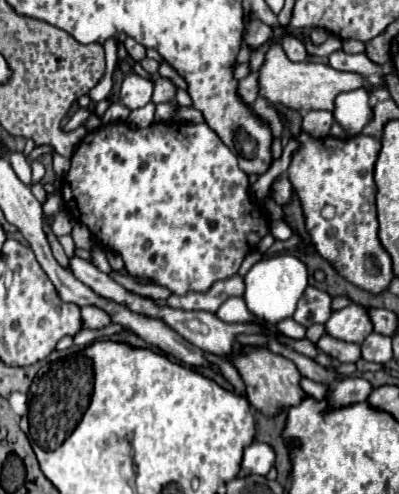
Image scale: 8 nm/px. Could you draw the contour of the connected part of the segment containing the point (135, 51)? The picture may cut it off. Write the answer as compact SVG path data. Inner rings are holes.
M127 37L124 41L126 51L131 58L137 62L140 62L146 57L146 48L139 44L131 37Z

